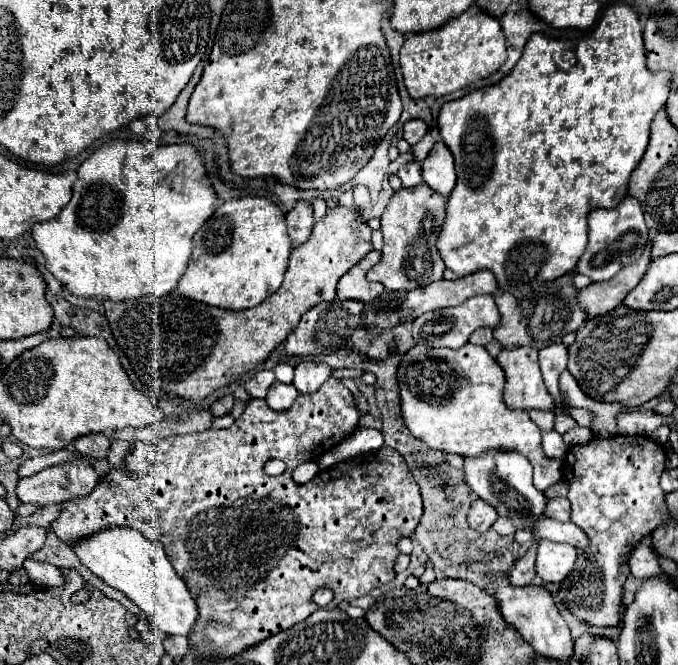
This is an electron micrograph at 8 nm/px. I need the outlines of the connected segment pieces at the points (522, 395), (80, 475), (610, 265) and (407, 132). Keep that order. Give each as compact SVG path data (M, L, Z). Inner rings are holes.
M502 348L496 360L506 374L504 402L508 408L552 410L554 400L546 392L536 348Z
M82 456L68 460L64 464L52 466L52 468L44 468L38 474L30 476L30 478L22 478L18 480L18 488L16 494L20 498L20 502L30 502L30 504L40 504L40 506L48 506L48 504L60 504L64 500L72 500L76 496L86 496L92 492L92 488L98 484L98 474L94 470L94 466L84 460Z
M626 196L612 210L594 208L588 216L588 246L576 264L576 272L592 278L594 282L610 280L620 268L640 258L646 242L648 242L648 228L644 222L644 214L638 200L634 200L632 196Z
M418 118L408 120L408 122L404 124L404 140L406 140L410 146L414 146L416 142L422 140L422 136L426 134L426 130L428 130L428 126L426 126L422 120L418 120Z

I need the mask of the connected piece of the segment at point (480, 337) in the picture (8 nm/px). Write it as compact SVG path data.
M478 328L478 330L470 336L470 342L472 342L472 344L480 344L480 346L486 346L490 340L492 340L492 330L490 330L490 328Z

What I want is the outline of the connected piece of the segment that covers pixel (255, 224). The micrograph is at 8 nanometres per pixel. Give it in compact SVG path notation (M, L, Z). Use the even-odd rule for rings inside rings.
M232 198L216 208L212 218L194 236L194 256L178 280L178 292L210 306L244 310L272 296L288 268L292 244L282 210L268 198Z

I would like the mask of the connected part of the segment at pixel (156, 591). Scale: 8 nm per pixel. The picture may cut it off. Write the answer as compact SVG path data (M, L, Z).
M102 528L102 532L86 536L86 540L70 546L92 574L118 588L134 604L138 604L156 630L182 636L190 634L198 616L198 608L186 584L172 568L162 544L150 542L134 528Z

